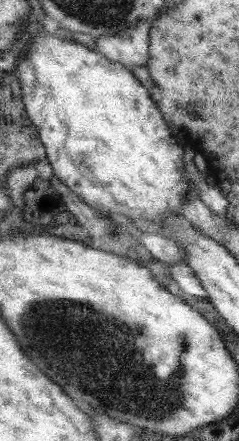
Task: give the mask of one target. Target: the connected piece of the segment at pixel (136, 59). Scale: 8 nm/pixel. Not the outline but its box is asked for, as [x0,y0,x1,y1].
[97,21,153,70]

